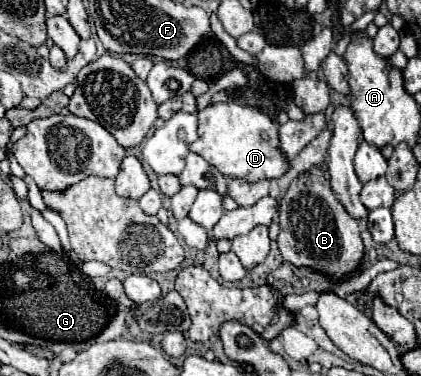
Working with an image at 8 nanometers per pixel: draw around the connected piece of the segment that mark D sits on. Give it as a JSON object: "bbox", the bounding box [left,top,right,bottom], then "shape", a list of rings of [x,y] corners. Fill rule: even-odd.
{"bbox":[189,101,291,183],"shape":[[[227,101],[213,103],[201,109],[197,117],[199,139],[189,145],[189,151],[201,155],[225,177],[235,177],[253,183],[261,179],[279,179],[289,171],[291,163],[285,161],[285,157],[281,157],[281,145],[277,141],[279,125],[263,111],[235,101]]]}

